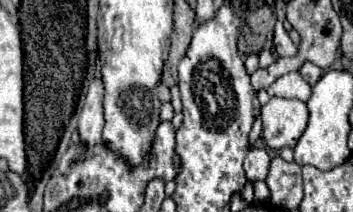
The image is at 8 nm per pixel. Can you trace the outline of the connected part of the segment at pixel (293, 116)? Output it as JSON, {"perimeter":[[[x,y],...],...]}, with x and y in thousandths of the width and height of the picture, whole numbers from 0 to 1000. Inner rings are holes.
{"perimeter":[[[771,458],[742,505],[742,646],[765,703],[839,693],[873,590],[873,505],[844,467]]]}

